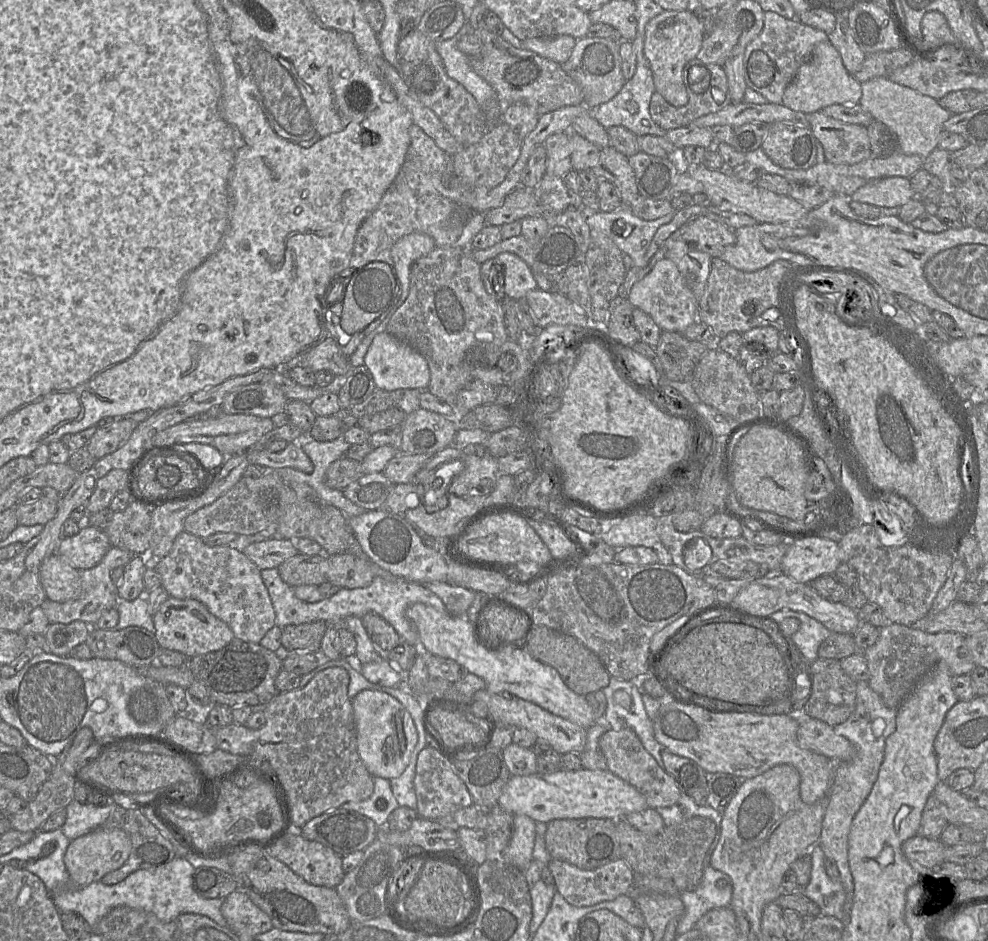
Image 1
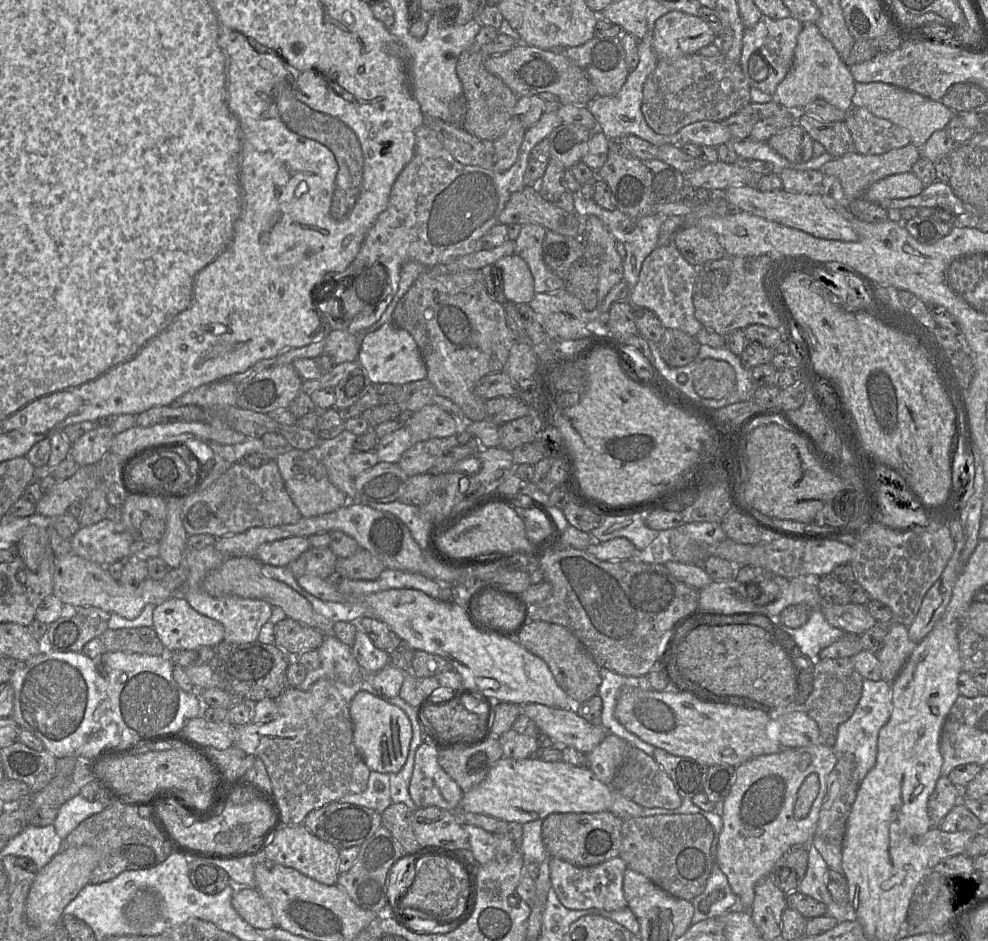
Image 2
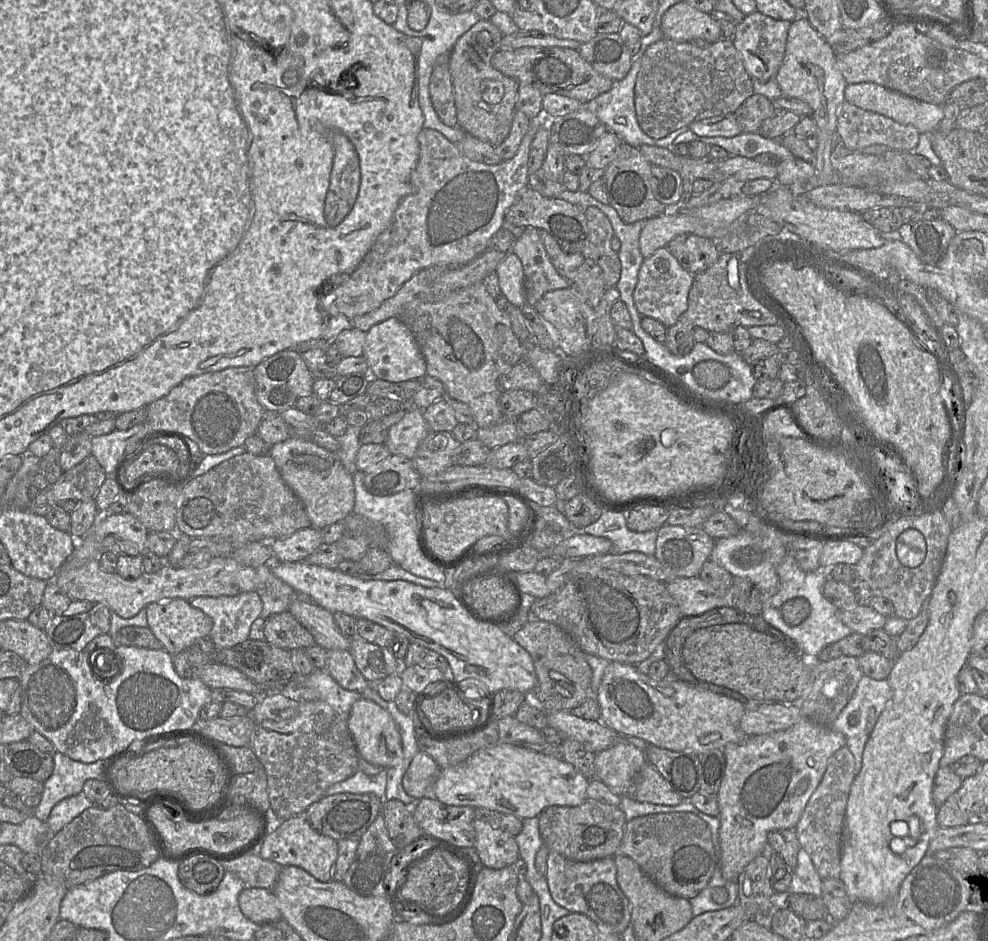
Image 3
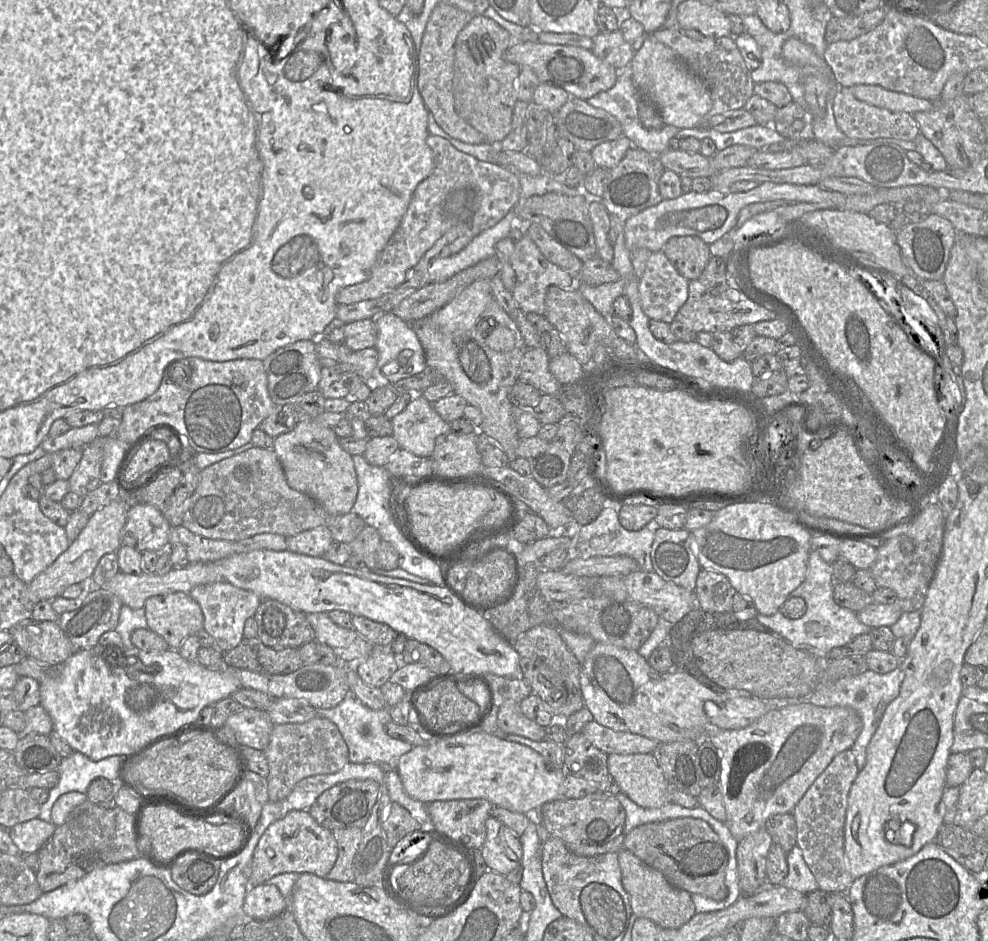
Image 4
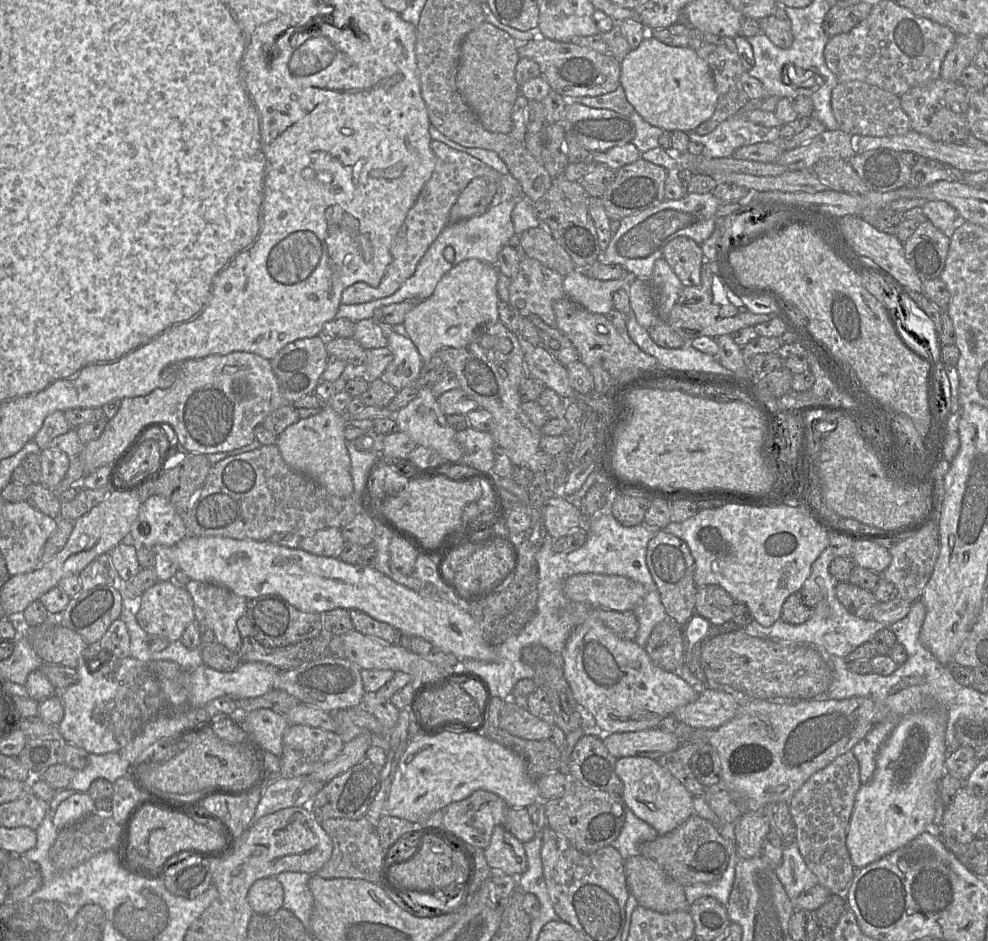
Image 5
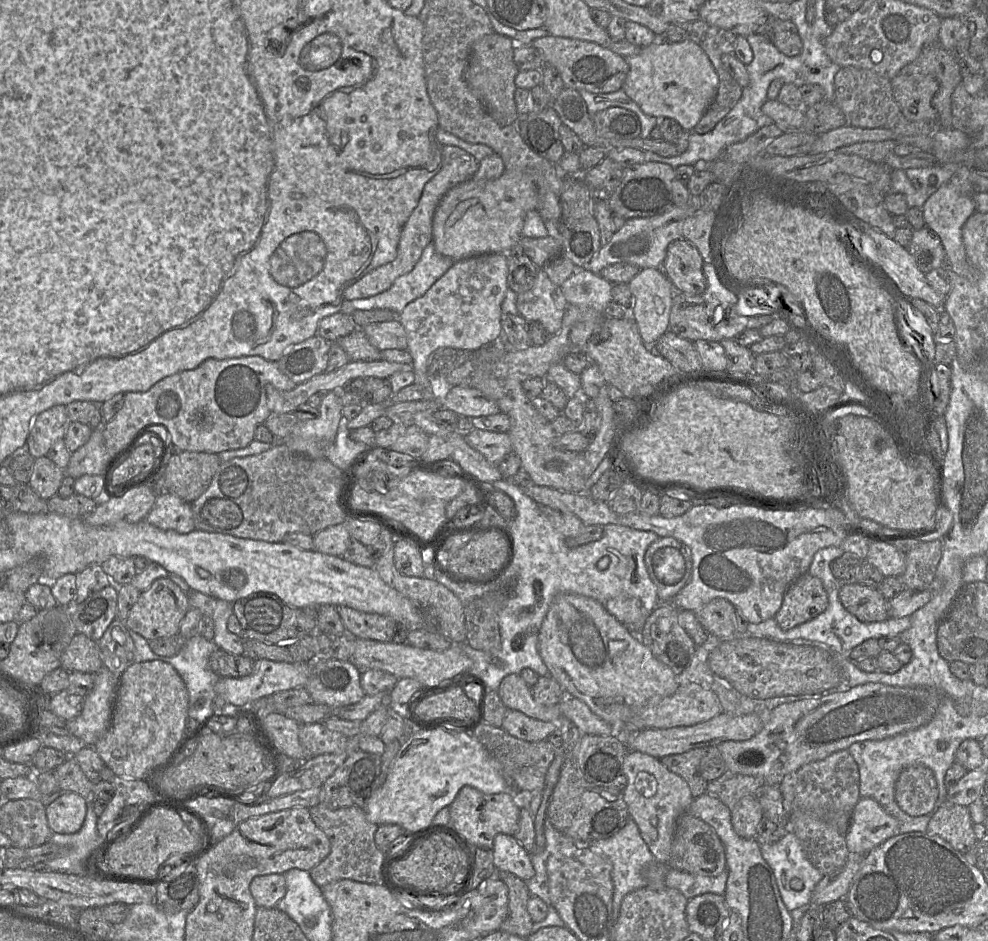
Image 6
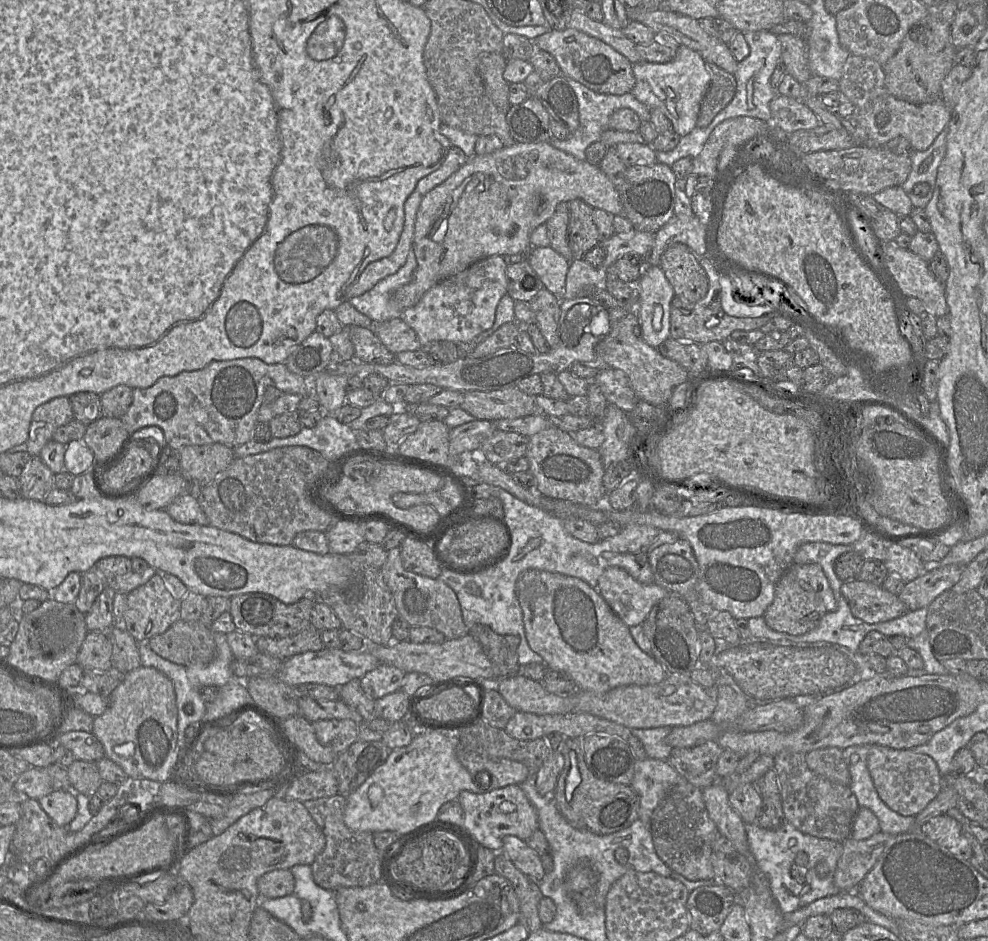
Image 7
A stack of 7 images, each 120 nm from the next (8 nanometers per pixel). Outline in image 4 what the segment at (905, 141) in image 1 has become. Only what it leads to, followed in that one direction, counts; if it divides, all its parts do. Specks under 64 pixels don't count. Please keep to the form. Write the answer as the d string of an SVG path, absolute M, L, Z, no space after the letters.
M859 84L850 87L854 96L863 102L890 110L892 112L926 112L933 108L934 102L905 93L884 89L878 85Z

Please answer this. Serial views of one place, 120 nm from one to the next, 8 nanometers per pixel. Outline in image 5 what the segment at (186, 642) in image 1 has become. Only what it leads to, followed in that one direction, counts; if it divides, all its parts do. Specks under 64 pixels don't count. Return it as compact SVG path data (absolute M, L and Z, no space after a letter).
M170 580L158 581L147 589L135 605L135 615L139 626L148 635L163 636L170 642L180 640L186 627L195 620L191 595L184 586Z

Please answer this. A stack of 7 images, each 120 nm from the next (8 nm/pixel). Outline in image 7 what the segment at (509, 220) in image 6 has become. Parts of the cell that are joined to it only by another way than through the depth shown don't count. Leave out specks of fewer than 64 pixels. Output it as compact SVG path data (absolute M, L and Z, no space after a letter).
M550 142L515 143L511 146L505 146L491 154L474 155L469 157L468 161L459 170L453 173L443 183L424 195L417 211L413 238L413 251L417 261L417 267L412 280L408 284L398 288L391 295L391 306L398 309L400 313L403 313L403 311L407 308L415 306L424 294L434 285L461 272L479 260L492 256L510 256L518 253L526 254L526 252L528 252L531 248L536 248L531 247L530 243L530 234L533 230L541 224L546 224L546 222L553 216L558 204L562 202L568 203L574 199L581 199L594 209L602 209L613 216L622 215L623 213L623 206L621 204L617 188L612 184L599 166L589 164L586 160L580 161L572 155L556 149L550 144Z

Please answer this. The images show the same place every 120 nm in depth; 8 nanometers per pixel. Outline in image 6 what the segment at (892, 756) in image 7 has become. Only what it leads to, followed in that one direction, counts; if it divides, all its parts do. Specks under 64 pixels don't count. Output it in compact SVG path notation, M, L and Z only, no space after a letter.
M925 766L904 769L895 784L895 801L912 817L931 815L938 798L938 787L932 770Z

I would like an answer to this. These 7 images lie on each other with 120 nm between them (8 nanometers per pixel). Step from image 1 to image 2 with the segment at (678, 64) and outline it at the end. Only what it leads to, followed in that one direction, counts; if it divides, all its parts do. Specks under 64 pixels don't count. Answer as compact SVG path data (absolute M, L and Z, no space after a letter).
M671 10L654 23L653 49L659 59L677 59L681 56L698 53L699 49L717 42L717 35L699 16Z

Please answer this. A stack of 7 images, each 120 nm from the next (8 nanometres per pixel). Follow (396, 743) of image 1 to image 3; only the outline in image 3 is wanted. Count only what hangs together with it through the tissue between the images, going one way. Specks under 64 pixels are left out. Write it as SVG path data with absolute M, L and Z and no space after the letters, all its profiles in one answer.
M367 699L356 701L347 720L348 730L361 758L380 768L398 765L403 760L401 736L397 724L382 707Z

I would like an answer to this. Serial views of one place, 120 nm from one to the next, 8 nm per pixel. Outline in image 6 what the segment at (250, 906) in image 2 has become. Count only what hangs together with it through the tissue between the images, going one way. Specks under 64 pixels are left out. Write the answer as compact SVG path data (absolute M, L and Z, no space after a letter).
M284 874L256 876L250 883L250 892L257 907L275 908L287 892Z

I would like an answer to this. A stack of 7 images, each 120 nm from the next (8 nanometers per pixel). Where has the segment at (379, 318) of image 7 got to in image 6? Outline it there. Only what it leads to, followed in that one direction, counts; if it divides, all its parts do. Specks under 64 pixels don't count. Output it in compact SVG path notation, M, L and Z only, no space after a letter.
M431 241L423 250L415 267L409 273L398 277L388 290L365 299L343 300L341 312L351 315L356 310L388 309L398 317L410 302L422 297L455 262L457 261L438 253Z

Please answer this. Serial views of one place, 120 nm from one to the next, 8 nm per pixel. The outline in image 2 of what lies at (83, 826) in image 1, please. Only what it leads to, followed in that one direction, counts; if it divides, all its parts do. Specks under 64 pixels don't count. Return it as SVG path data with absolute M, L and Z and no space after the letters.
M78 794L60 806L53 825L57 834L65 839L83 820L104 808L100 801L89 801Z

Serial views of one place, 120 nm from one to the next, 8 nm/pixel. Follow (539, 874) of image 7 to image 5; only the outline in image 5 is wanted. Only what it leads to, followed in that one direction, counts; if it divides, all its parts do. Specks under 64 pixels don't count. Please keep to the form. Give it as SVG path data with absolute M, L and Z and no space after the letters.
M502 825L494 827L490 843L484 849L484 855L493 874L503 872L519 877L527 869L524 844Z

